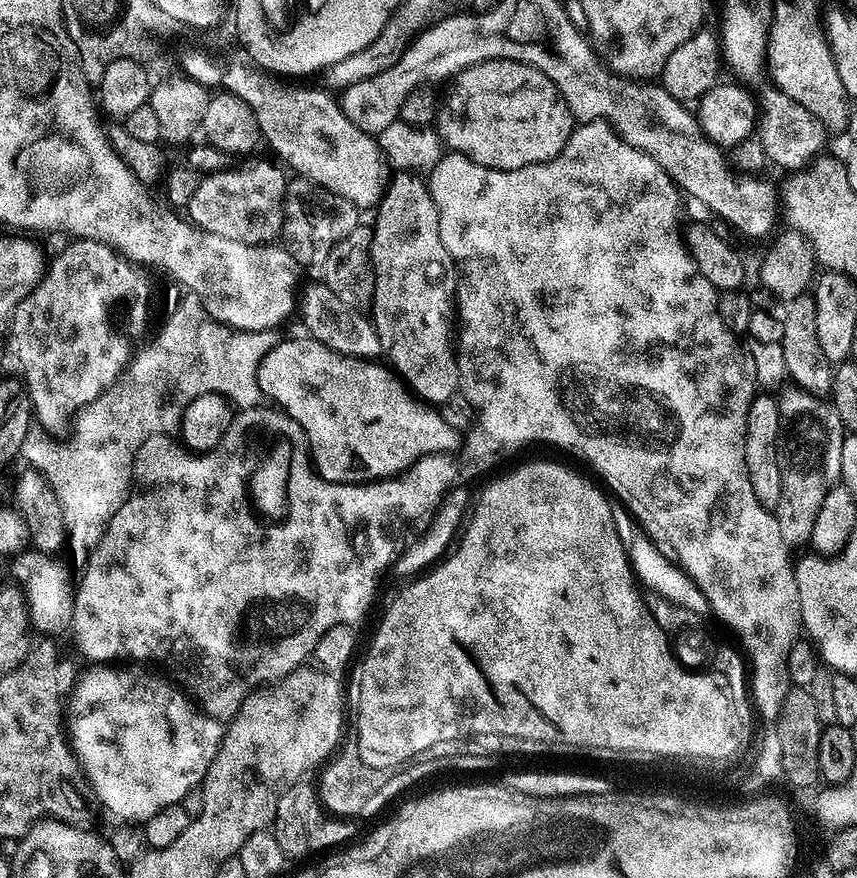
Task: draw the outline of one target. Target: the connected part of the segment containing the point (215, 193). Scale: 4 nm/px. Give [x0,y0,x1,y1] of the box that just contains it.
[187,158,289,244]

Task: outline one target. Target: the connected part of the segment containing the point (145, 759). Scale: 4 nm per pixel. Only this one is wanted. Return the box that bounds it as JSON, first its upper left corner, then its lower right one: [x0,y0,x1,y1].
[70,662,226,822]

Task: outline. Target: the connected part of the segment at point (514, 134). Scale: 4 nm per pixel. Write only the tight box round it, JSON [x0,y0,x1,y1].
[438,60,574,170]

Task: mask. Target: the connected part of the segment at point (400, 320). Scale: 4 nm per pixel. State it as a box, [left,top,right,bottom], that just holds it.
[370,170,460,405]

